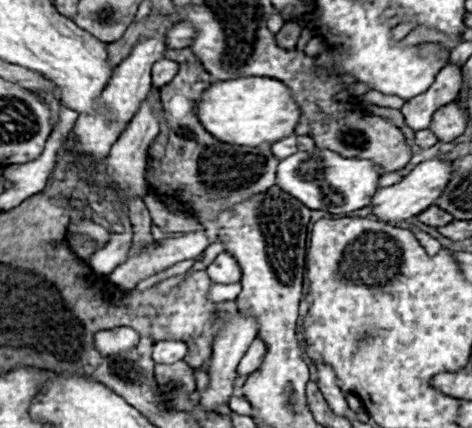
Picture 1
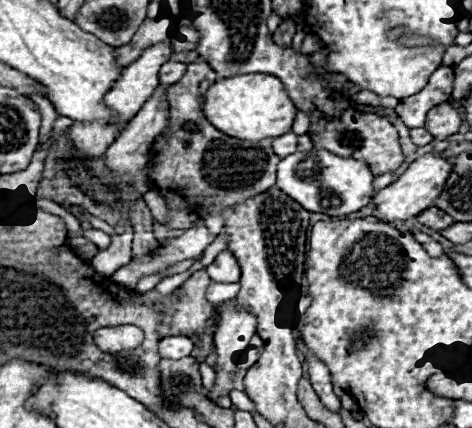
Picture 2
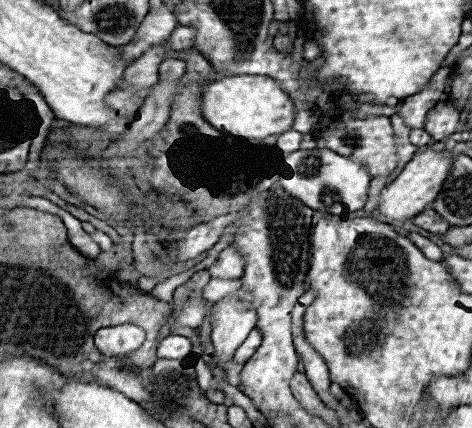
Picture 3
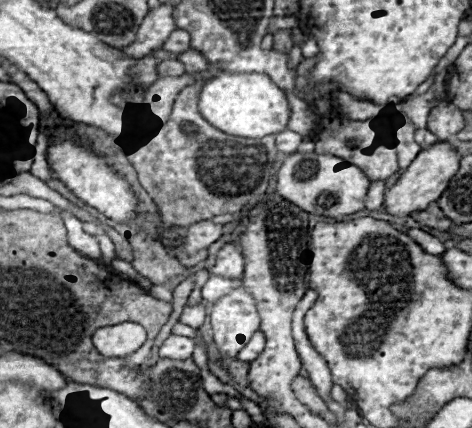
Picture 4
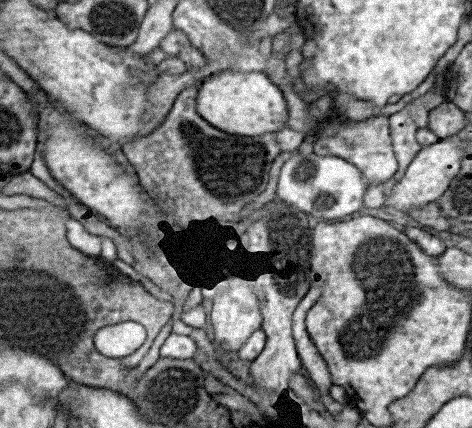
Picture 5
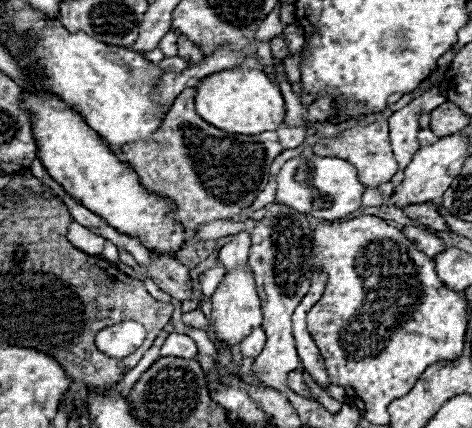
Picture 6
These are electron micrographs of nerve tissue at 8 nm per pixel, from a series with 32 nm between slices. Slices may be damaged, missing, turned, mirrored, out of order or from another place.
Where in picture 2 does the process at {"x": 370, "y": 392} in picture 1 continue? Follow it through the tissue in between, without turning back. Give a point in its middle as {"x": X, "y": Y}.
{"x": 384, "y": 316}

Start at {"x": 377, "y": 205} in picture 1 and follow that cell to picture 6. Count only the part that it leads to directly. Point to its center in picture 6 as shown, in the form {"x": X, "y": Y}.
{"x": 434, "y": 168}

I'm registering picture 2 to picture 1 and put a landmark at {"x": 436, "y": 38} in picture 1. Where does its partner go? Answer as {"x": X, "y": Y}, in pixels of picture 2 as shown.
{"x": 428, "y": 42}

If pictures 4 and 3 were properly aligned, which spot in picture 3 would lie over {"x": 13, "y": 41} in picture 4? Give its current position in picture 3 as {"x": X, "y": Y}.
{"x": 13, "y": 44}

